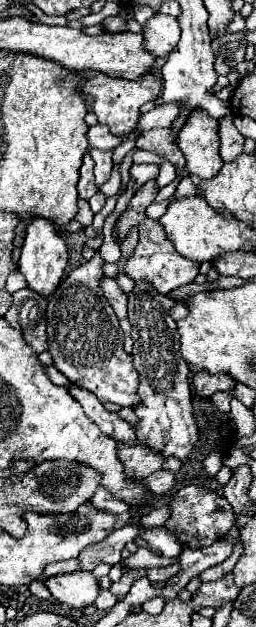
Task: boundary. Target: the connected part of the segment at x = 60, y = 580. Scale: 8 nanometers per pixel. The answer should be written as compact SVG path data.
M87 571L55 575L55 577L47 579L45 585L49 587L49 591L55 599L59 599L61 603L75 607L75 609L85 609L85 607L93 605L101 591L99 581Z

